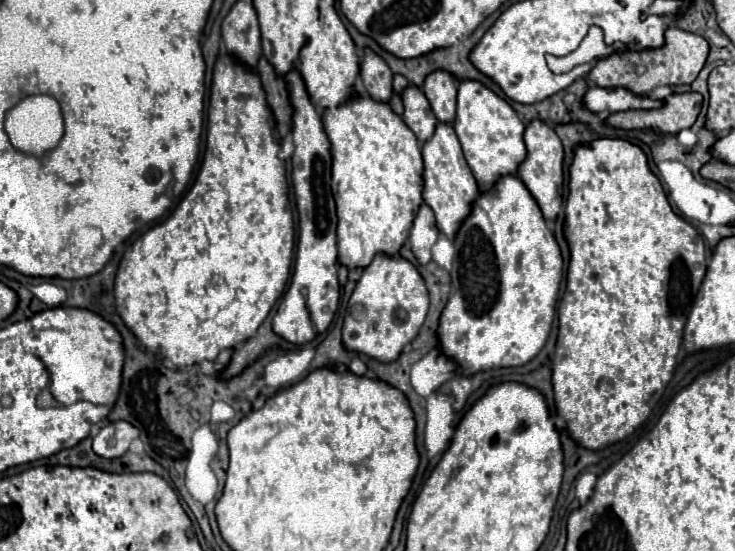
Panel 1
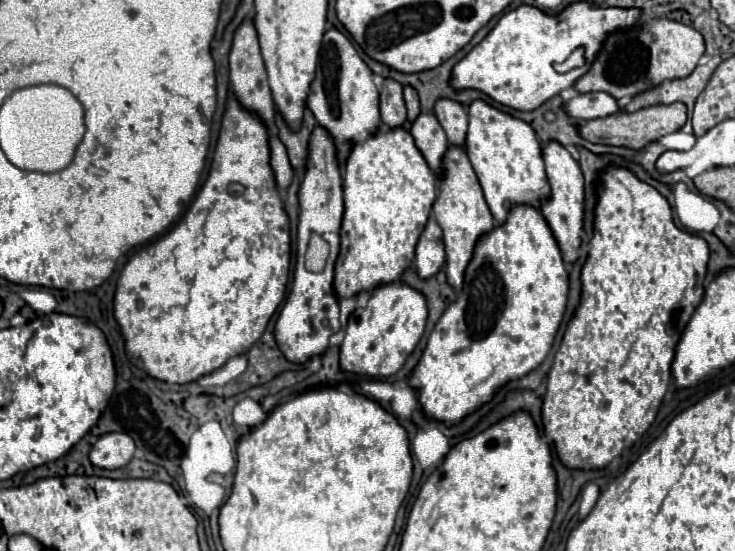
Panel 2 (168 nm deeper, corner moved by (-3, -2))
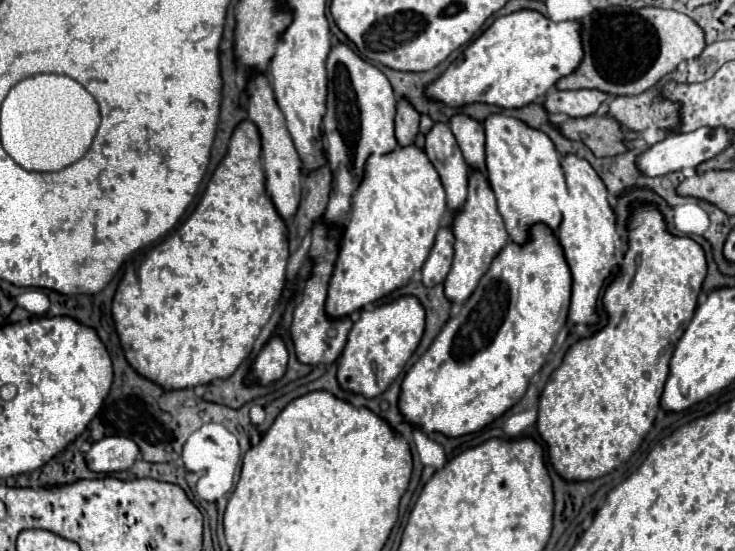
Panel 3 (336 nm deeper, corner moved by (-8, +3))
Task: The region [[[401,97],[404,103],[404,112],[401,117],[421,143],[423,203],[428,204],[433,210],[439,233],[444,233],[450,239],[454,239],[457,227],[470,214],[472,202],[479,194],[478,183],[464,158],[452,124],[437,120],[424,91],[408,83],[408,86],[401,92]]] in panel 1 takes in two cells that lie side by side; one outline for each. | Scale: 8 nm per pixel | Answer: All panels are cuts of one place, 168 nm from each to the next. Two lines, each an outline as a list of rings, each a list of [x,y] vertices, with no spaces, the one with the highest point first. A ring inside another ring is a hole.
[[[408,83],[408,86],[401,92],[401,99],[404,103],[403,117],[406,125],[416,134],[419,143],[425,142],[433,135],[437,120],[432,107],[426,98],[424,91],[418,86]]]
[[[440,121],[436,123],[433,135],[421,143],[421,157],[423,159],[421,171],[423,203],[428,204],[433,210],[439,233],[454,239],[457,227],[470,214],[470,207],[476,200],[479,189],[451,123]]]

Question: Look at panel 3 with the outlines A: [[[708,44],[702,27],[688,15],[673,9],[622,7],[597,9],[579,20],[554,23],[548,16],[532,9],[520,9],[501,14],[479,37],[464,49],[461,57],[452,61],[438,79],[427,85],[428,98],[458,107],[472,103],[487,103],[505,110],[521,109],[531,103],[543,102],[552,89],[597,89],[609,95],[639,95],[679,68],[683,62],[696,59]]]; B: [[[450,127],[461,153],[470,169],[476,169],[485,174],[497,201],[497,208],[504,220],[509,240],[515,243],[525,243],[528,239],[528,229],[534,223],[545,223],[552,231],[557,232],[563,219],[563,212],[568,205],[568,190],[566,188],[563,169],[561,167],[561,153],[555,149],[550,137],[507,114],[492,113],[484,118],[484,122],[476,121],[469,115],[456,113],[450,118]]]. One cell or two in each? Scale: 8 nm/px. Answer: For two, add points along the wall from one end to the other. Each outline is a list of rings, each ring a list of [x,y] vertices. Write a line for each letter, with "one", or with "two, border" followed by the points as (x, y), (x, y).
A: two, border (579, 20), (583, 56), (579, 65), (563, 76), (554, 85), (555, 88)
B: two, border (482, 122), (484, 148), (485, 173)

